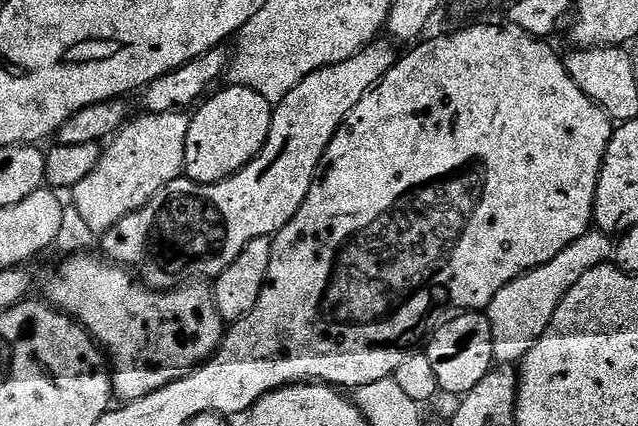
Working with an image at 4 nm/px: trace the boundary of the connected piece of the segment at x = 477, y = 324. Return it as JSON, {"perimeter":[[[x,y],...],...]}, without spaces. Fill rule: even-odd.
{"perimeter":[[[463,311],[452,317],[455,317],[452,321],[444,320],[432,332],[425,351],[429,355],[429,364],[437,375],[440,390],[462,398],[464,393],[473,391],[473,387],[477,387],[477,383],[481,383],[481,379],[485,379],[485,375],[489,375],[496,364],[493,331],[489,319],[482,312]]]}

